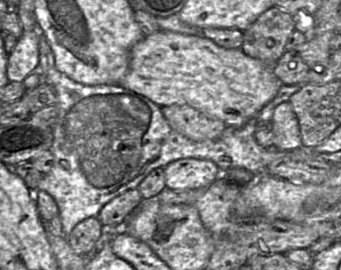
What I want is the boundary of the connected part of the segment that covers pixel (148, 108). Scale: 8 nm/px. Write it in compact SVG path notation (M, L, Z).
M41 32L39 40L39 65L45 77L45 83L54 87L58 107L58 119L53 127L53 167L44 175L37 190L47 192L57 203L62 222L63 237L68 238L73 228L81 221L96 217L100 210L112 199L124 192L136 189L143 179L154 169L165 167L170 162L183 158L211 160L226 173L234 168L244 168L256 178L267 175L267 166L272 161L272 151L279 149L265 148L255 140L255 132L261 122L270 122L274 109L290 100L301 85L283 85L275 98L266 104L259 113L241 128L227 128L217 140L192 141L171 128L162 114L161 107L148 98L120 85L89 86L73 81L60 72L55 65L54 53L46 36Z

